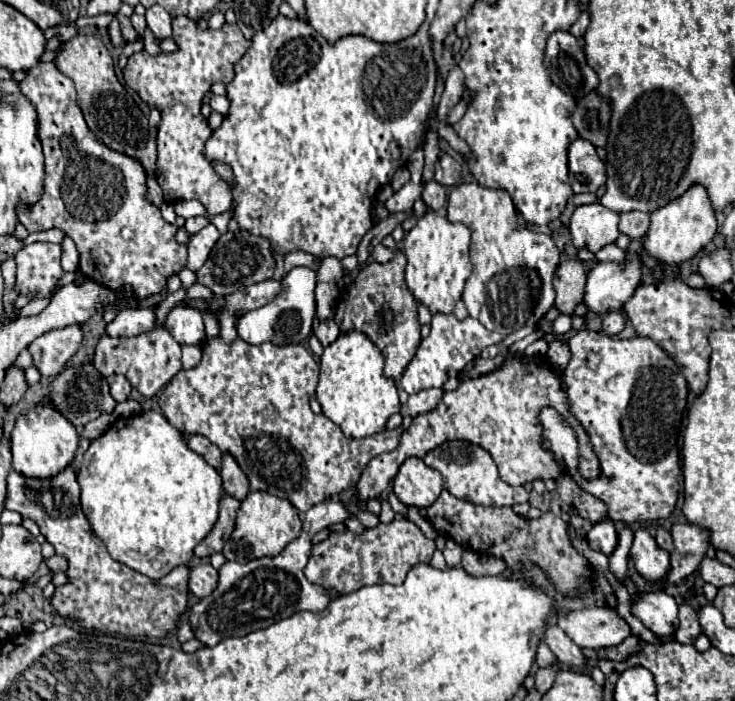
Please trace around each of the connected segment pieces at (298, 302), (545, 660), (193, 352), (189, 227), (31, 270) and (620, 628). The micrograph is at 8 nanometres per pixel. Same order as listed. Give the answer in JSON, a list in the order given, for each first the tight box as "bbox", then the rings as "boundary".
[{"bbox":[237,267,317,345],"boundary":[[[295,267],[283,277],[283,291],[265,307],[245,311],[237,317],[237,333],[245,343],[261,345],[289,345],[303,343],[311,335],[311,323],[315,319],[315,283],[317,275],[309,267]]]},{"bbox":[535,643,555,667],"boundary":[[[539,643],[539,647],[537,647],[537,659],[535,661],[537,661],[539,667],[547,667],[547,665],[555,663],[555,655],[551,653],[551,649],[545,643]]]},{"bbox":[183,345,199,369],"boundary":[[[183,345],[183,367],[193,369],[199,365],[199,347],[197,345]]]},{"bbox":[185,217,209,235],"boundary":[[[191,217],[191,219],[185,221],[185,231],[187,231],[189,235],[195,235],[197,231],[201,231],[201,229],[207,227],[207,225],[209,225],[209,219],[207,219],[207,217]]]},{"bbox":[15,243,65,299],"boundary":[[[31,243],[19,249],[15,253],[15,291],[19,295],[31,295],[33,299],[51,297],[65,273],[61,267],[61,255],[61,245],[53,243]]]},{"bbox":[557,607,631,649],"boundary":[[[587,607],[577,611],[561,611],[557,615],[559,627],[579,645],[603,649],[619,645],[631,633],[629,625],[607,607]]]}]

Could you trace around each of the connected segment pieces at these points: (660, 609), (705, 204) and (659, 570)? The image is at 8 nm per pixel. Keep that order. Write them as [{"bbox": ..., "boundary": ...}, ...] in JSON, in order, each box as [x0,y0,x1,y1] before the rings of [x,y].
[{"bbox":[631,591,679,637],"boundary":[[[665,591],[655,593],[633,593],[631,613],[643,621],[657,637],[669,637],[677,629],[679,607]]]},{"bbox":[643,185,717,265],"boundary":[[[693,185],[685,195],[651,213],[651,225],[645,235],[643,247],[653,259],[661,259],[661,263],[669,265],[679,265],[693,259],[713,239],[715,231],[717,219],[715,211],[711,209],[707,191],[701,185]]]},{"bbox":[631,529,671,581],"boundary":[[[647,529],[635,531],[631,557],[637,573],[647,581],[661,581],[663,577],[667,577],[671,569],[669,553],[655,543],[655,539],[649,535]]]}]

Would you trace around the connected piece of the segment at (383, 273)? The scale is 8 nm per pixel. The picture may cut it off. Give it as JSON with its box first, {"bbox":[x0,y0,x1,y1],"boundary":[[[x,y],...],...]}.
{"bbox":[335,249,421,379],"boundary":[[[395,249],[393,259],[387,263],[369,263],[365,265],[359,275],[355,277],[349,291],[343,295],[339,303],[339,311],[335,313],[335,323],[339,325],[341,333],[357,329],[371,337],[371,341],[379,347],[385,357],[385,377],[399,379],[413,359],[421,335],[419,335],[419,321],[417,321],[417,301],[405,287],[405,265],[407,259],[401,251]]]}

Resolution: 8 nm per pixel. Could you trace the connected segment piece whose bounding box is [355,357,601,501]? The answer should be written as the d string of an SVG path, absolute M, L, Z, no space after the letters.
M515 357L505 361L503 367L485 377L463 381L457 391L445 391L441 403L433 411L417 415L409 429L403 433L401 445L395 451L381 453L369 461L355 487L355 497L359 501L379 497L389 487L405 459L425 457L443 441L453 439L465 439L487 449L499 467L501 479L509 485L525 485L535 479L557 479L563 473L563 465L553 459L551 451L545 451L541 447L543 429L539 423L539 411L547 405L555 407L575 431L575 437L579 441L579 473L589 481L597 479L601 473L599 459L591 449L587 433L569 413L559 375L547 365L545 359L529 361L523 357Z

